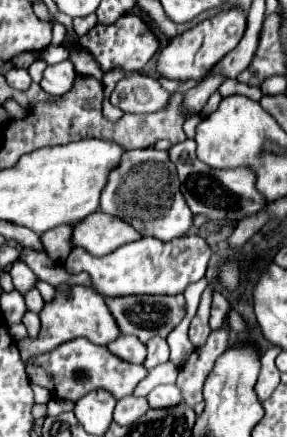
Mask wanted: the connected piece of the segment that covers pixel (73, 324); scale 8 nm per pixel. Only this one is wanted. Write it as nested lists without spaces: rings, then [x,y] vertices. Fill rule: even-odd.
[[[74,286],[70,294],[68,292],[56,292],[54,300],[48,302],[44,306],[44,310],[40,312],[40,320],[42,320],[42,328],[40,328],[38,338],[24,338],[24,340],[16,342],[22,360],[28,360],[34,354],[50,352],[56,346],[70,342],[74,338],[86,336],[90,342],[94,342],[98,346],[108,346],[110,342],[114,342],[114,338],[120,336],[118,324],[114,322],[110,308],[106,308],[106,300],[90,286]]]

